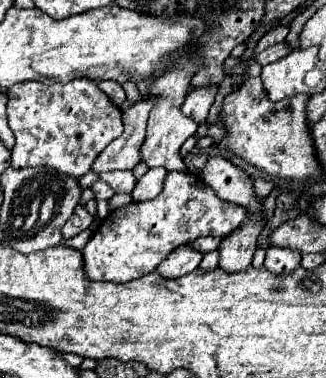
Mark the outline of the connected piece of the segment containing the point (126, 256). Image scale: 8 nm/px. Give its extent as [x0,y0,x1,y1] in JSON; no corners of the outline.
[83,171,245,283]

